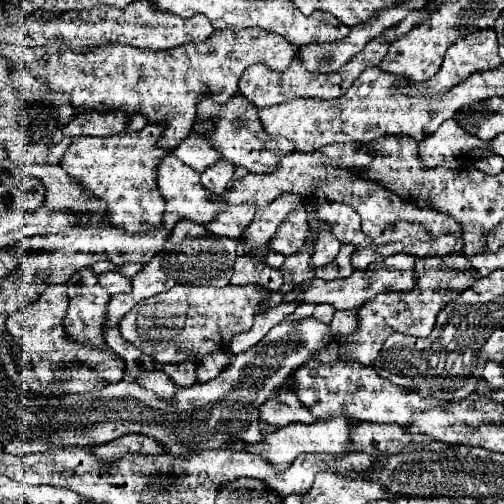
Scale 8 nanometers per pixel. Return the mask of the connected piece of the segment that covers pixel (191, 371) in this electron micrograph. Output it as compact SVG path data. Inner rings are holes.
M188 360L188 362L180 362L180 364L166 364L164 370L178 386L192 386L198 382L196 366L198 366L196 362Z

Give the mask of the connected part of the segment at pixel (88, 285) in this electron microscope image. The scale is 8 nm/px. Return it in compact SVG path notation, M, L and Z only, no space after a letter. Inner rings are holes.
M90 266L81 268L67 283L70 304L66 310L66 330L82 342L106 348L102 340L102 324L110 294L96 284L96 274Z

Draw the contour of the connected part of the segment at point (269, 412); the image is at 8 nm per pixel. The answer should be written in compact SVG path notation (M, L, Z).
M280 390L278 398L268 398L260 406L260 420L266 424L272 424L276 428L282 428L292 422L312 422L314 416L306 412L302 402L296 398L292 390Z

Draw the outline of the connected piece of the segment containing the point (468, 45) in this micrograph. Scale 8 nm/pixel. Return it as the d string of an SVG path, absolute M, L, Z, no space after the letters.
M474 30L456 40L444 56L444 62L434 78L426 84L414 84L420 92L446 92L470 72L490 70L502 64L498 56L498 42L494 30Z

